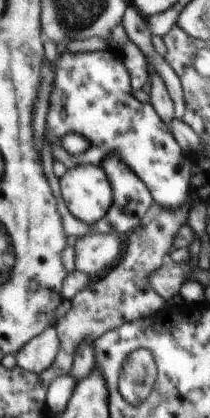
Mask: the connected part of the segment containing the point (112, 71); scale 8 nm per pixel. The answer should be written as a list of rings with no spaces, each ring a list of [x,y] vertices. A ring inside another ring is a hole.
[[[116,45],[98,51],[71,53],[66,49],[54,61],[56,76],[54,76],[54,88],[50,94],[50,110],[48,110],[48,126],[46,126],[46,138],[50,142],[54,161],[62,162],[67,169],[78,166],[98,166],[102,168],[106,156],[118,156],[150,190],[153,202],[160,204],[162,208],[176,210],[188,200],[188,192],[191,184],[192,158],[176,142],[168,125],[158,116],[150,103],[140,102],[133,96],[131,80],[121,48]],[[66,134],[80,134],[88,140],[88,146],[80,154],[66,152],[60,144],[56,144]]]

